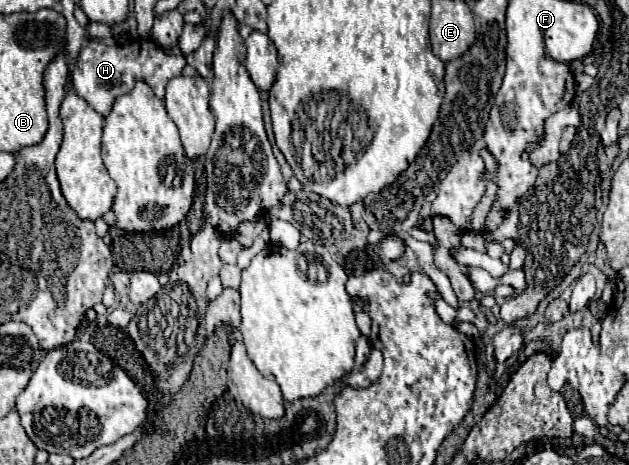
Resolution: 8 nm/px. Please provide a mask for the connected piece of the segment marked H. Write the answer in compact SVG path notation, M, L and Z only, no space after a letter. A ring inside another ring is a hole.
M92 40L78 56L78 62L72 70L72 82L76 94L82 96L98 114L106 116L108 110L112 108L112 102L128 94L128 90L132 90L132 86L138 80L146 82L158 98L164 98L166 82L174 76L180 76L184 66L186 66L186 58L182 54L178 56L168 54L164 48L160 48L150 40L132 40L122 46L120 44L106 46L102 42Z

